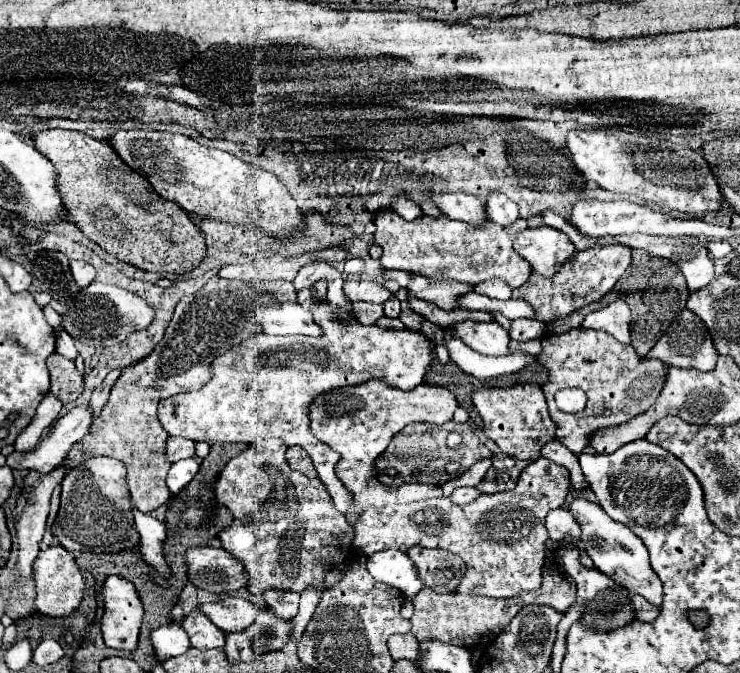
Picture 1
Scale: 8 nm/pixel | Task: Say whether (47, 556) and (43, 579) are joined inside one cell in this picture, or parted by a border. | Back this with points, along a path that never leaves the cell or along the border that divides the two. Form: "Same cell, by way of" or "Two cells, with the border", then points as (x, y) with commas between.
Same cell, by way of (53, 560)

